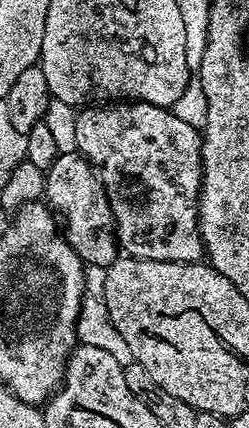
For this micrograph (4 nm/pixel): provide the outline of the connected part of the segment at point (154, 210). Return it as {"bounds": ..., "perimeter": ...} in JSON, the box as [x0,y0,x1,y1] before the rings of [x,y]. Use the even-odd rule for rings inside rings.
{"bounds":[73,100,206,262],"perimeter":[[[110,100],[104,104],[90,104],[76,111],[77,119],[73,122],[73,142],[76,153],[82,154],[97,172],[97,179],[101,187],[109,195],[111,212],[117,232],[120,249],[128,257],[143,260],[163,260],[164,262],[200,262],[206,257],[205,241],[201,238],[201,224],[199,221],[199,203],[201,200],[201,140],[202,131],[196,126],[186,124],[173,114],[172,109],[146,102],[132,100]]]}

